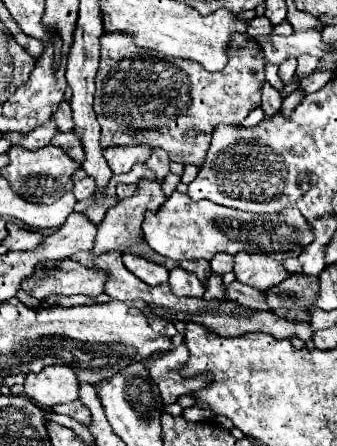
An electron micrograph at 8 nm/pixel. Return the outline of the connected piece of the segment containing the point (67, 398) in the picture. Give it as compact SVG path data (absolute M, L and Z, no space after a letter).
M46 366L42 372L26 374L24 394L38 406L74 402L78 398L78 378L66 366Z

